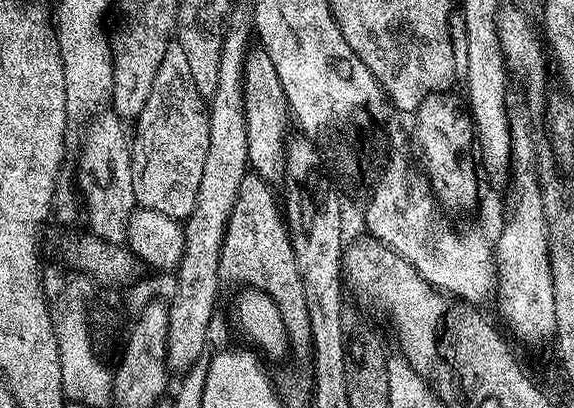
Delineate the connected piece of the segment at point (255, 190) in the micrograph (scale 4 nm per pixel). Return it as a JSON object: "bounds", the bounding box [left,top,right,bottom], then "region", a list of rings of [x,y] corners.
{"bounds":[219,173,311,344],"region":[[[248,173],[241,181],[237,201],[227,222],[227,232],[223,238],[219,269],[235,283],[255,287],[275,299],[281,309],[281,317],[287,326],[287,337],[292,344],[306,344],[311,337],[311,306],[305,297],[305,285],[297,269],[297,257],[293,253],[291,234],[287,231],[287,221],[281,210],[277,191],[272,184],[258,173]]]}

